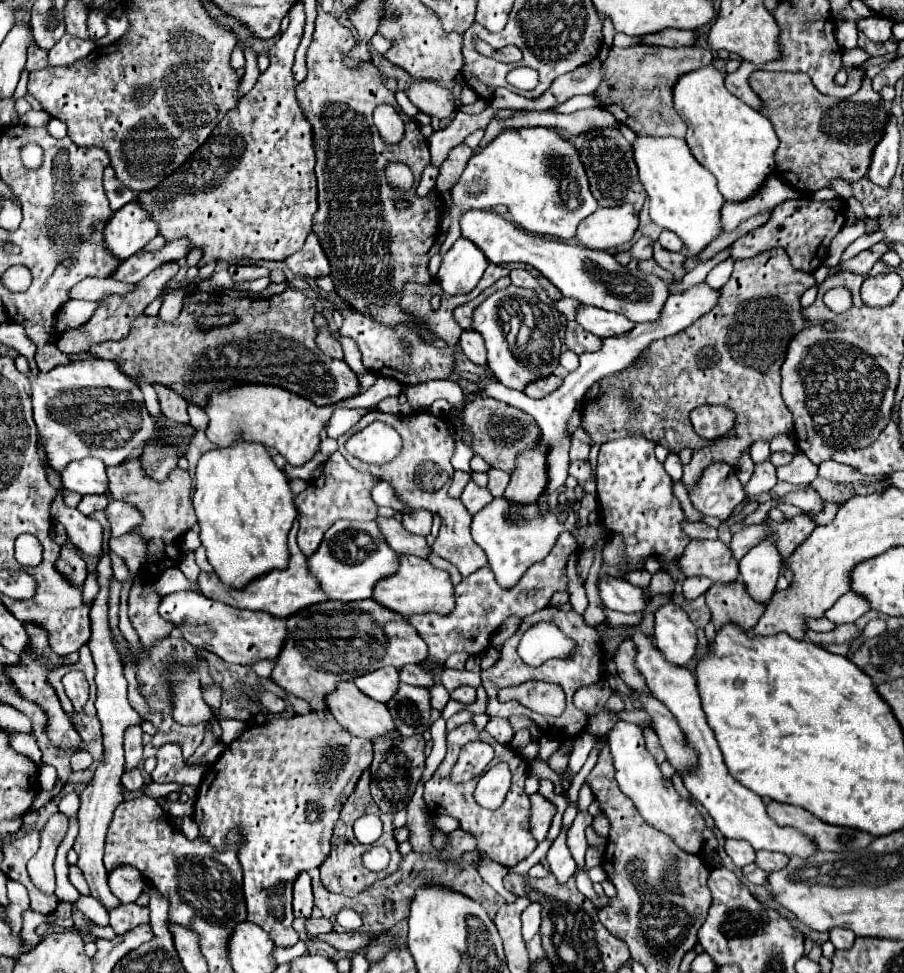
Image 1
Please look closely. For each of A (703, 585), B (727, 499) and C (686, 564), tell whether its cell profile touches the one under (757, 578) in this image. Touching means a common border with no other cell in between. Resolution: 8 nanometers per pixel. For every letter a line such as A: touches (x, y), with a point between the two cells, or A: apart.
A: apart
B: apart
C: touches (738, 570)

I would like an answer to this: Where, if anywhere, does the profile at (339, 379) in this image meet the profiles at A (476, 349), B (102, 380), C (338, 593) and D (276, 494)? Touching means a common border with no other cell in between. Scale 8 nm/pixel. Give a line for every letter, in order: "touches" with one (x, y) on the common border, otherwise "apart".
A: apart
B: touches (119, 366)
C: apart
D: apart

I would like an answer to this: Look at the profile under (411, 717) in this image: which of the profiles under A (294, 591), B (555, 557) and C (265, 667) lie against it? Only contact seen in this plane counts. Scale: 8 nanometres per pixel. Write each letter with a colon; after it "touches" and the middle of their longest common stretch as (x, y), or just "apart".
A: apart
B: touches (429, 697)
C: apart

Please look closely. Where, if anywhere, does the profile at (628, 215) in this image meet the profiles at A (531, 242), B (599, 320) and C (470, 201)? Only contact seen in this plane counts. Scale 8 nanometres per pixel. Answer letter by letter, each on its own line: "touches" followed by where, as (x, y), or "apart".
A: touches (591, 247)
B: apart
C: touches (581, 221)

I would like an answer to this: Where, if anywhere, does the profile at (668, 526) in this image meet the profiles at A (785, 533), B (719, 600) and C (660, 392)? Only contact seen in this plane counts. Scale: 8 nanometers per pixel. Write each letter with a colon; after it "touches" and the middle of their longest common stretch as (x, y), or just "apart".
A: apart
B: apart
C: touches (627, 436)

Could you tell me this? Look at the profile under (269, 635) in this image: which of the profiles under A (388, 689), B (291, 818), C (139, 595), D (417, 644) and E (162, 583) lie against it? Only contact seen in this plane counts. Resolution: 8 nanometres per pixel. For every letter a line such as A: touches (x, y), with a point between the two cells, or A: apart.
A: apart
B: apart
C: touches (161, 616)
D: touches (284, 640)
E: touches (176, 591)

